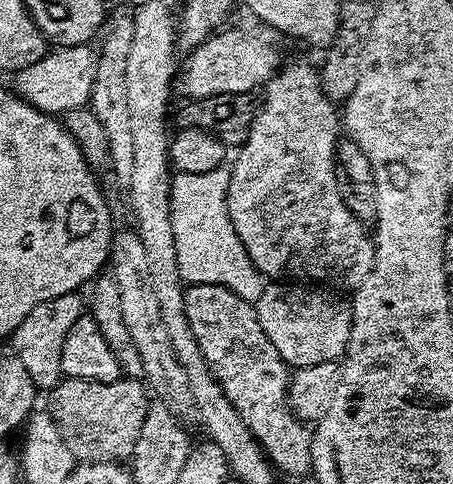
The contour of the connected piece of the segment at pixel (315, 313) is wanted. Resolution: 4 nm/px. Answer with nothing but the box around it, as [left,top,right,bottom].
[255,282,353,369]

